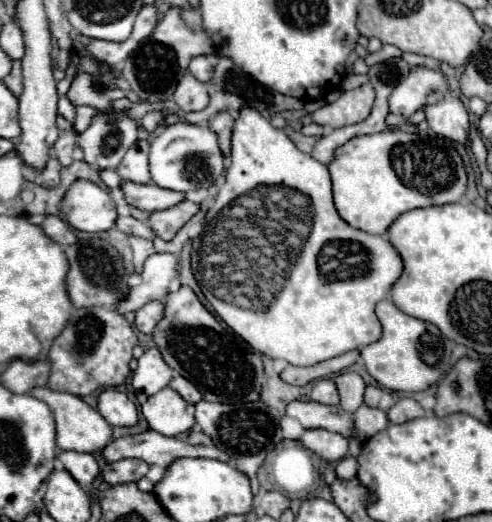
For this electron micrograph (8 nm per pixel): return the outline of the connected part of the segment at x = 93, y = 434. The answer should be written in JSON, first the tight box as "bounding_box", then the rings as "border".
{"bounding_box":[29,388,111,454],"border":[[[31,388],[29,394],[43,400],[51,408],[57,424],[57,446],[61,450],[77,450],[93,454],[97,450],[103,450],[111,442],[111,426],[107,424],[107,420],[89,404],[85,404],[79,396],[67,392],[53,392],[49,388]]]}

